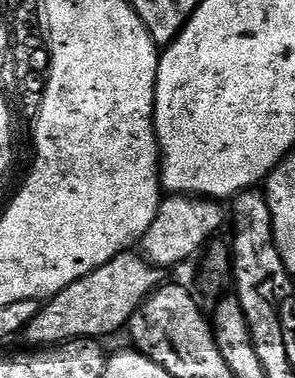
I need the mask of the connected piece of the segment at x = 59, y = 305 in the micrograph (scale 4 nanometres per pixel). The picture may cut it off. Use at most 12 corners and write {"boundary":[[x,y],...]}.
{"boundary":[[138,252],[68,284],[26,325],[27,347],[129,327],[163,271]]}

